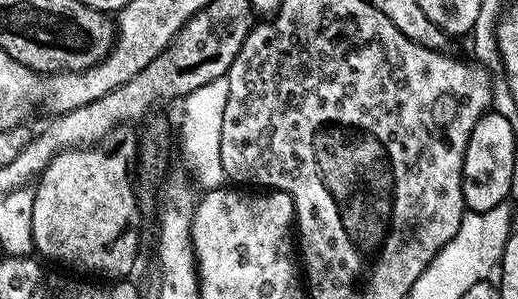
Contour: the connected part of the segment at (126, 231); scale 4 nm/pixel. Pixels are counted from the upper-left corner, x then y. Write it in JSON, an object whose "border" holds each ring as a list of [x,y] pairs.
{"border":[[[132,127],[113,129],[95,147],[67,149],[45,167],[34,185],[32,243],[41,258],[61,261],[72,269],[93,273],[93,278],[124,279],[136,265],[136,244],[140,241],[140,202],[134,184],[134,166],[138,161],[138,133]]]}

